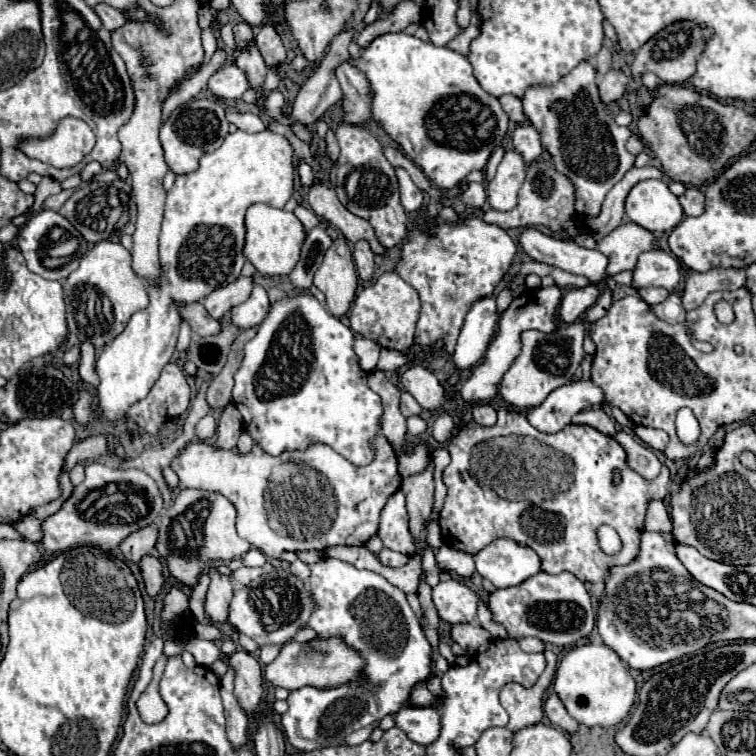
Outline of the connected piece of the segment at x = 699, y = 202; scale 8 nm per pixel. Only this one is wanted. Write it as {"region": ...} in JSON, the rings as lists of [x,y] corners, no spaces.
{"region":[[[686,187],[686,193],[678,197],[686,215],[700,215],[704,211],[704,193],[698,187]]]}

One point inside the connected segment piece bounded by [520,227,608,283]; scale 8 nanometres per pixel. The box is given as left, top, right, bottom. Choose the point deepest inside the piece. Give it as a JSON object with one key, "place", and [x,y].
{"place":[591,263]}

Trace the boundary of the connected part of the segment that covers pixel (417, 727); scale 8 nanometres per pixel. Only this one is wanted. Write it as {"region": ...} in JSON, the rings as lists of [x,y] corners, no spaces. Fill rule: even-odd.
{"region":[[[404,705],[394,719],[396,725],[420,745],[430,745],[440,733],[440,713],[434,707]]]}

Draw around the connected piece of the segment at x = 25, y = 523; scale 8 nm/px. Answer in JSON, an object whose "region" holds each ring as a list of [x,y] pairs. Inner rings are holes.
{"region":[[[26,515],[22,521],[16,521],[16,523],[14,523],[14,529],[18,529],[18,533],[22,535],[24,541],[40,543],[40,537],[42,537],[42,531],[40,531],[40,519],[34,519],[34,517]]]}

